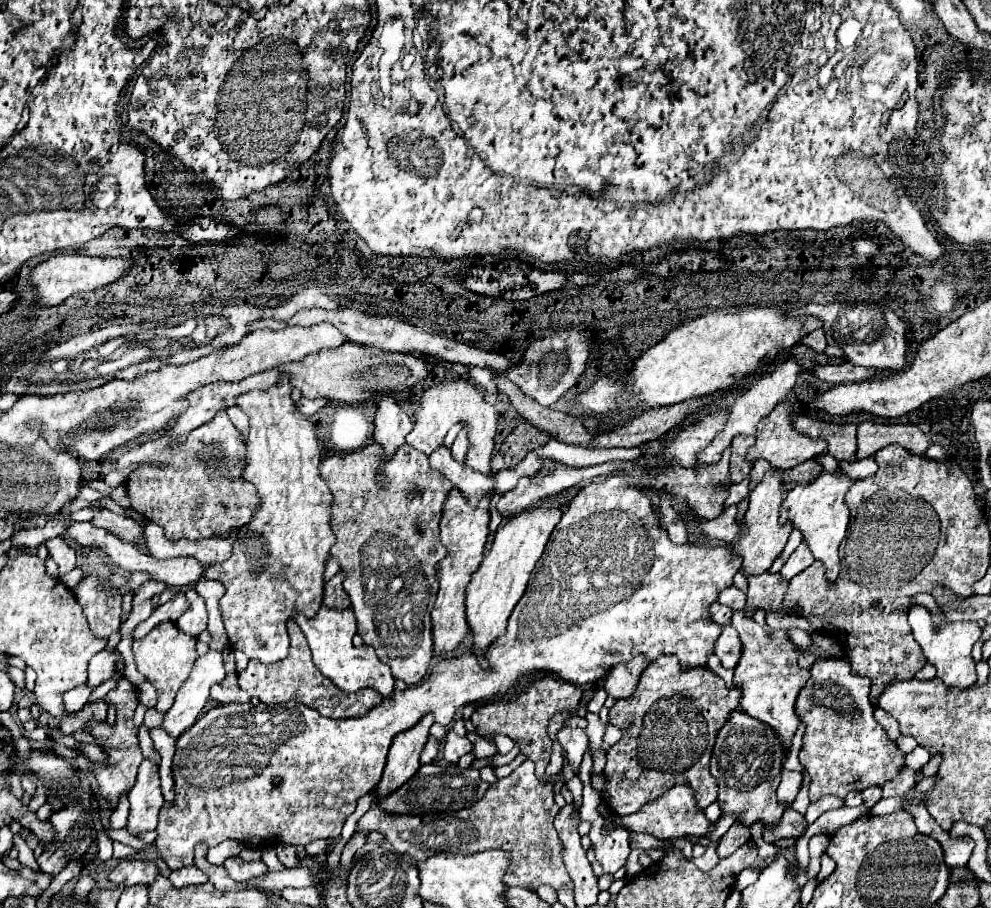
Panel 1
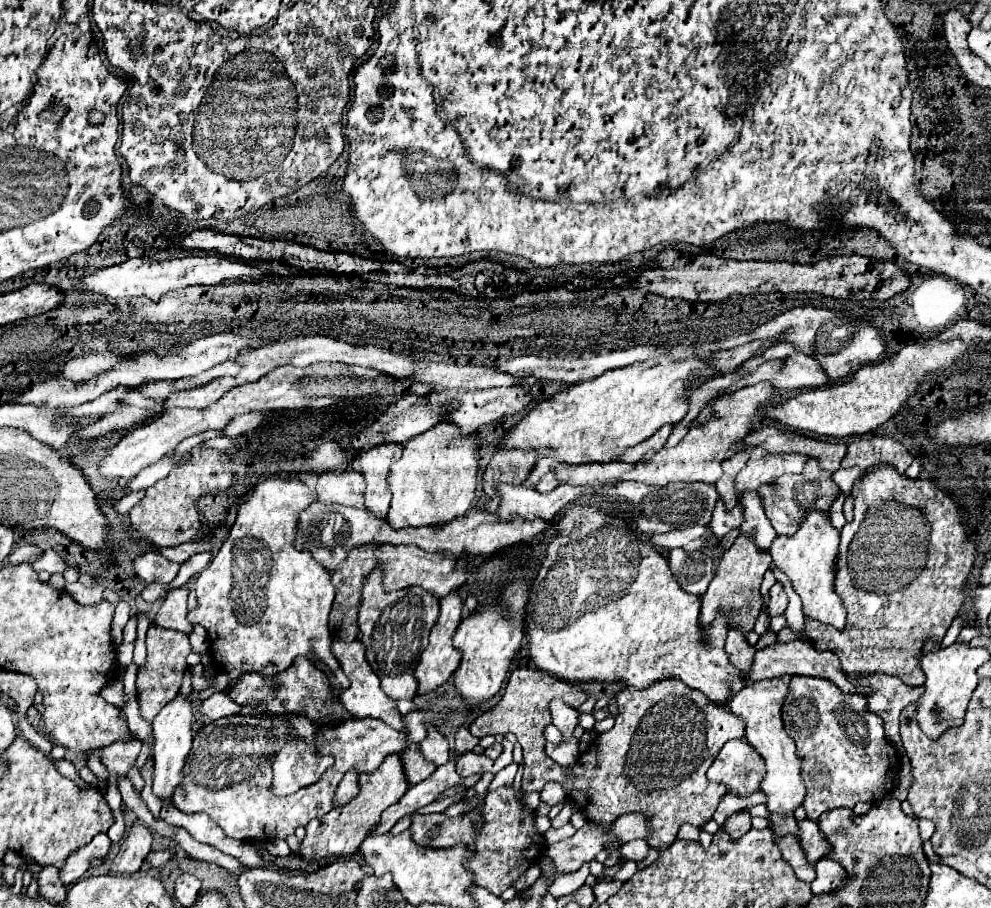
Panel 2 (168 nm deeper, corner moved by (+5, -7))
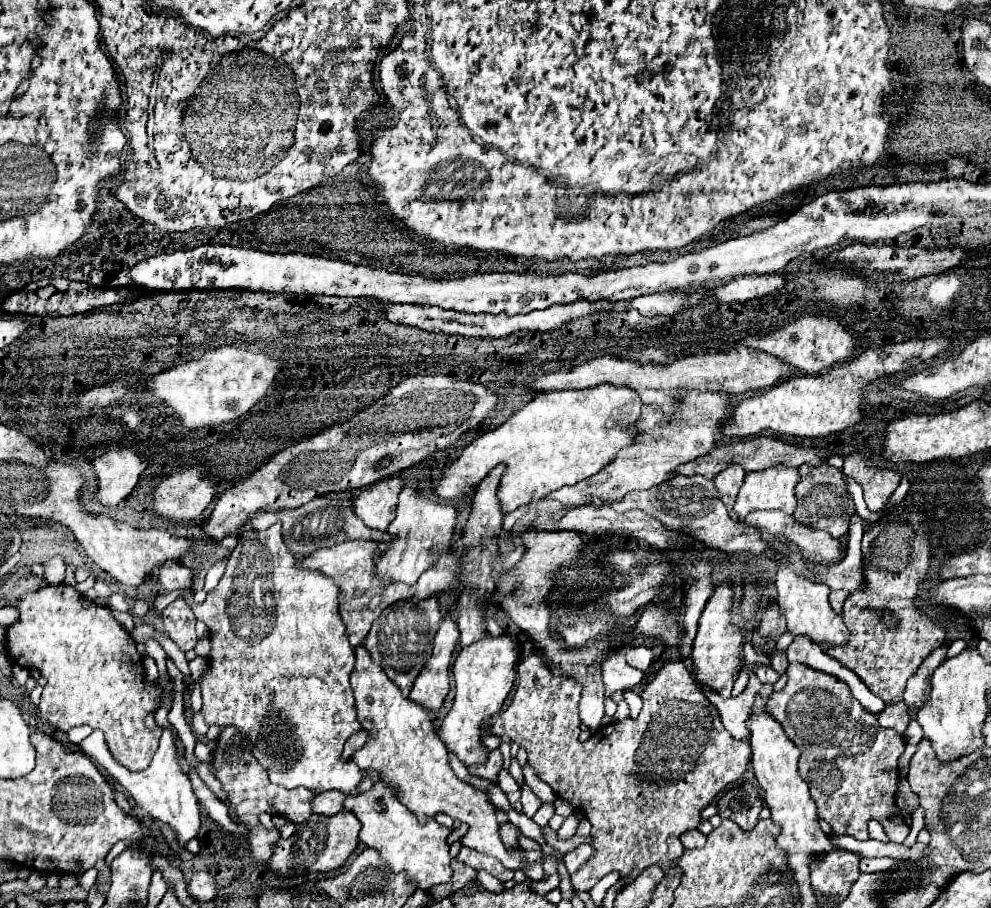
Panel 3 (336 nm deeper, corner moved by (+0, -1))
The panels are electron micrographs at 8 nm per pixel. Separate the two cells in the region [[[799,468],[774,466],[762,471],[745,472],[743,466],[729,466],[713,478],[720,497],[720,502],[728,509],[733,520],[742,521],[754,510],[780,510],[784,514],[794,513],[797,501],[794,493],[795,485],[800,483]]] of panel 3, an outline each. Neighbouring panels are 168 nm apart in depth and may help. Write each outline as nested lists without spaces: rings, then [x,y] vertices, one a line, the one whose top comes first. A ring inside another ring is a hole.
[[[734,465],[726,467],[726,469],[713,478],[720,502],[728,509],[728,514],[733,520],[738,518],[733,507],[740,487],[743,485],[745,474],[743,466]]]
[[[782,465],[746,472],[733,507],[737,519],[742,521],[754,510],[780,510],[792,515],[797,505],[794,488],[801,478],[799,468]]]

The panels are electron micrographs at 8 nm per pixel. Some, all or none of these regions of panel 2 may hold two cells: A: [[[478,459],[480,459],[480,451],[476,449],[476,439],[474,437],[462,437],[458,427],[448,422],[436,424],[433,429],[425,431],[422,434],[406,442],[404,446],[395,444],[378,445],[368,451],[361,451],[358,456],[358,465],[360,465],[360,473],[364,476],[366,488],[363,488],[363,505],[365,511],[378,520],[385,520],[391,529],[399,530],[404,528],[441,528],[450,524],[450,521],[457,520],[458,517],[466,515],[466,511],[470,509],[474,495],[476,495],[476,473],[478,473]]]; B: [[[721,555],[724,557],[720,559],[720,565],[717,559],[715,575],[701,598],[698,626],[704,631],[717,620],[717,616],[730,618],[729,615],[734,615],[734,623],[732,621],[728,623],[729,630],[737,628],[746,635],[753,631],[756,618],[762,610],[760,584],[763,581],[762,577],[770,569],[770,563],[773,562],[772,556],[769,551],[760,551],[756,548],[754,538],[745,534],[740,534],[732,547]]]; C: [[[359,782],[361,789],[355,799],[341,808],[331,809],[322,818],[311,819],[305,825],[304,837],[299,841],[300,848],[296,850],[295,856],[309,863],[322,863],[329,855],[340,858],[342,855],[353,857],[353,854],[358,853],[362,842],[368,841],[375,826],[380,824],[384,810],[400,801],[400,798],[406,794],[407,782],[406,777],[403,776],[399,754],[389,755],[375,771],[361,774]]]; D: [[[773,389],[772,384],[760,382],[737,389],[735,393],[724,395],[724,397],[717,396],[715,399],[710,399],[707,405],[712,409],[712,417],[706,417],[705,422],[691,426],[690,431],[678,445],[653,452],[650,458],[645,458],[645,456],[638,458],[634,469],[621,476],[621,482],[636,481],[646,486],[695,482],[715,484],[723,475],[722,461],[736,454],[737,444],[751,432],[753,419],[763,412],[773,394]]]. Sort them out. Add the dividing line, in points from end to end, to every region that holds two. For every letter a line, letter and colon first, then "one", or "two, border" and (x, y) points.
A: two, border (403, 446), (401, 454), (389, 468), (390, 503), (385, 519)
B: one
C: one
D: one

